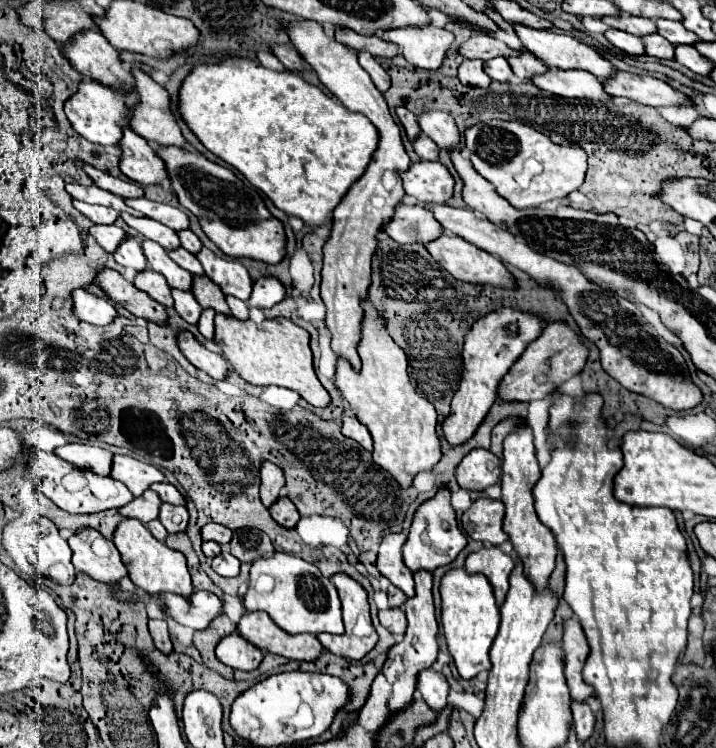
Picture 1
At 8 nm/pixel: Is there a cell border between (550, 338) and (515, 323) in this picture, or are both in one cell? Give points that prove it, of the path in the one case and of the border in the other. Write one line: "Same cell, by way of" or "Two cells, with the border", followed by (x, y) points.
Two cells, with the border (497, 397), (499, 381), (509, 372), (515, 361), (527, 349), (529, 343), (541, 335), (545, 325)

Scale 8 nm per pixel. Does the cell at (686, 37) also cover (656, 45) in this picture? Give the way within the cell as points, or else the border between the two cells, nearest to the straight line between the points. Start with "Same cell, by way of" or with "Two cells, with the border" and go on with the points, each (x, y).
Two cells, with the border (658, 33), (659, 35), (662, 35), (665, 39), (667, 39), (668, 42), (671, 42), (673, 45), (676, 46)

